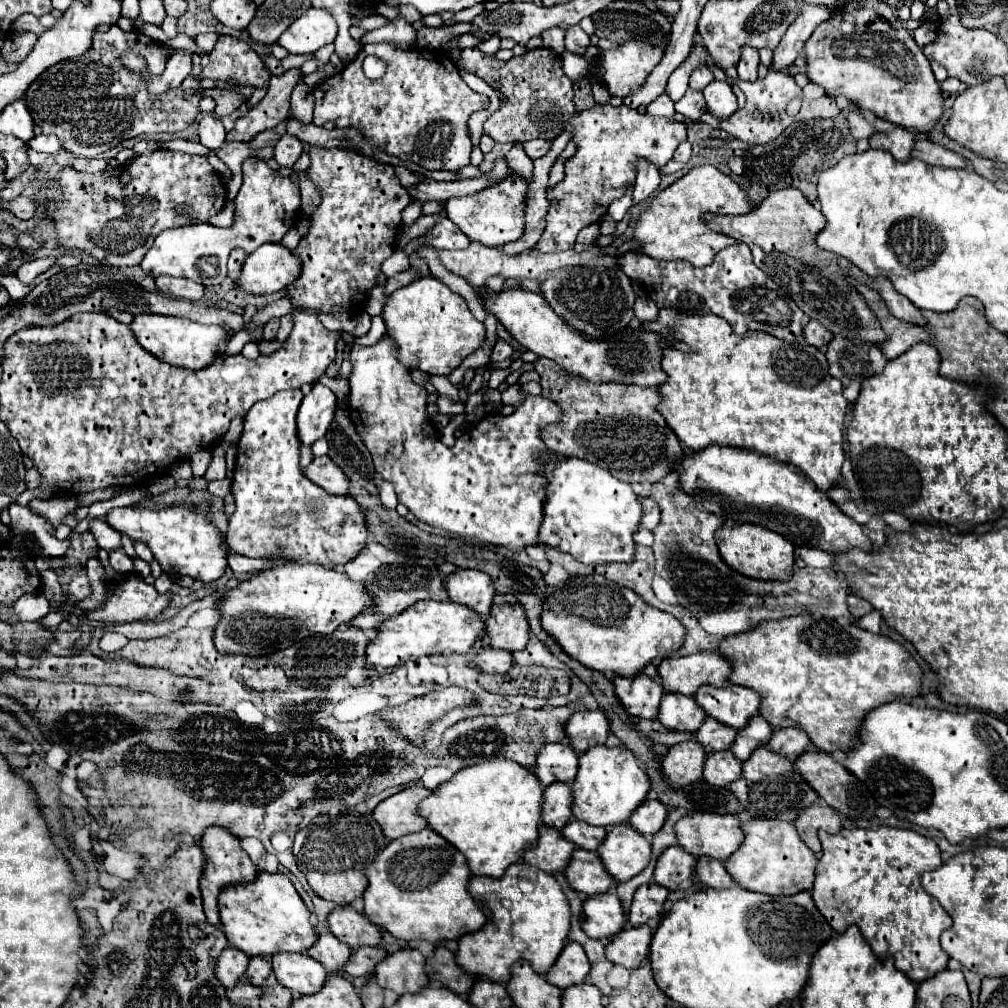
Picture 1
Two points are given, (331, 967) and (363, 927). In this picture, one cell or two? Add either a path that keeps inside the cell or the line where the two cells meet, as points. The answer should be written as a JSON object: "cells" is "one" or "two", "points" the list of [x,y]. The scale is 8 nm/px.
{"cells":"two","points":[[326,926],[333,933],[333,936],[335,936],[335,938],[338,938],[342,943],[348,944],[353,949]]}

